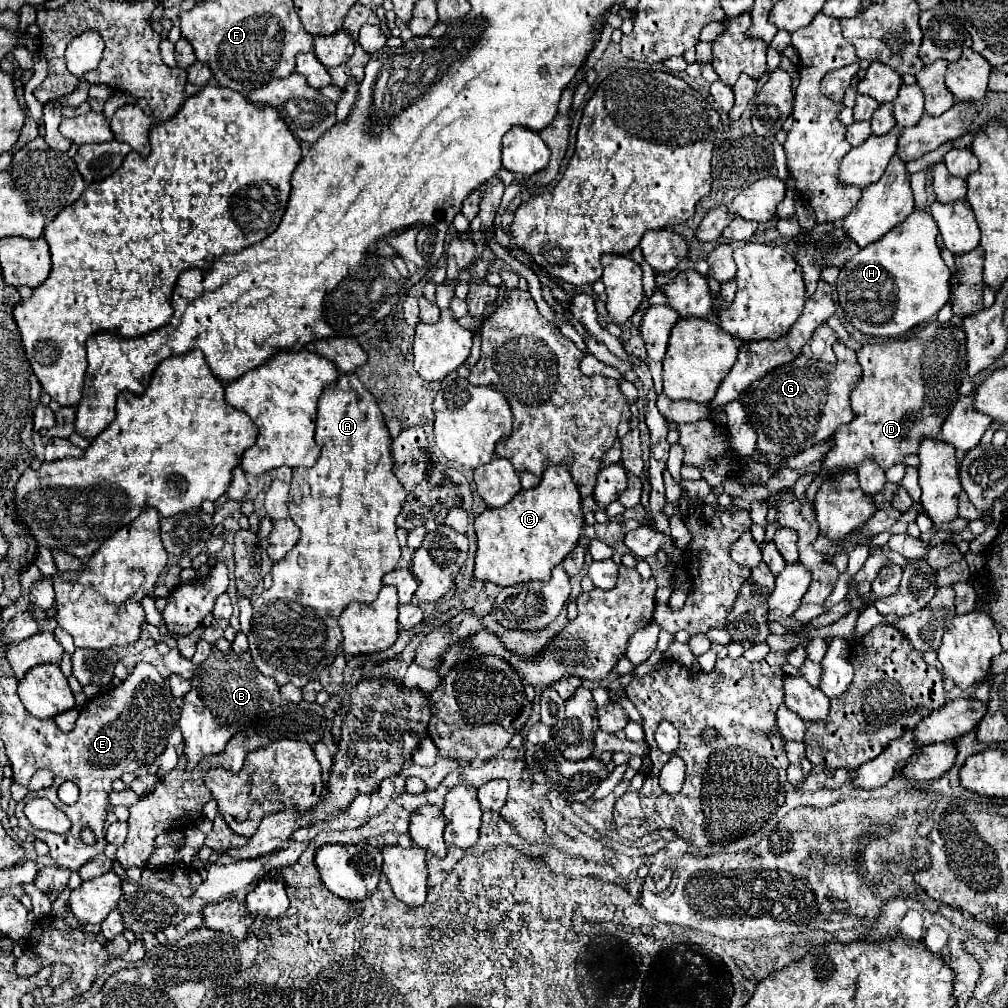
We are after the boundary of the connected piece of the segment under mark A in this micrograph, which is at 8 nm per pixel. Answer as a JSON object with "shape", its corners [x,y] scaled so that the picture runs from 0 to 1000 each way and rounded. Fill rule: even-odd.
{"shape":[[[337,371],[333,381],[323,383],[317,401],[315,401],[315,417],[313,417],[313,438],[319,442],[317,454],[310,464],[292,464],[292,472],[288,478],[288,488],[286,488],[286,506],[288,506],[288,514],[292,516],[292,520],[298,524],[298,536],[296,540],[288,546],[288,552],[284,552],[282,556],[274,558],[270,562],[270,581],[266,585],[262,585],[254,597],[250,599],[252,609],[250,609],[250,621],[246,627],[246,639],[248,639],[248,649],[252,653],[254,663],[262,669],[262,671],[270,671],[278,681],[282,679],[292,679],[296,683],[302,683],[308,675],[313,675],[317,665],[321,665],[325,659],[329,659],[331,651],[333,651],[333,643],[339,637],[339,625],[335,621],[335,611],[339,609],[339,605],[347,599],[347,597],[369,597],[377,583],[379,583],[379,571],[387,565],[393,563],[395,556],[397,556],[397,542],[395,542],[395,534],[393,534],[393,512],[403,496],[403,488],[397,480],[397,476],[391,472],[389,464],[391,464],[391,454],[389,454],[389,435],[385,429],[385,423],[381,419],[381,413],[375,405],[375,399],[371,397],[371,393],[367,393],[367,389],[363,389],[361,381],[355,377],[355,373],[349,371]]]}

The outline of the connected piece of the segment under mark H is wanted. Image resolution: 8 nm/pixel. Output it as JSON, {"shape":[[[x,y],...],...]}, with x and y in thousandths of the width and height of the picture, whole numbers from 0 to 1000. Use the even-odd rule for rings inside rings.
{"shape":[[[907,208],[895,222],[891,222],[879,234],[875,234],[875,238],[861,242],[847,256],[839,260],[829,280],[831,300],[849,327],[873,335],[895,333],[907,323],[925,317],[931,312],[931,308],[942,298],[942,266],[933,256],[929,234],[931,234],[931,224],[927,216],[919,208],[913,210]]]}

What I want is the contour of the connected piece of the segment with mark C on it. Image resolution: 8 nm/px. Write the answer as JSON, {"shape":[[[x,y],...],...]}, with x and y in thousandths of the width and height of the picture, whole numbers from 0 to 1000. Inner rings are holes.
{"shape":[[[548,460],[540,466],[538,476],[534,482],[526,486],[516,486],[504,500],[496,504],[484,504],[470,516],[472,532],[474,532],[474,548],[472,548],[472,562],[470,573],[484,575],[494,581],[508,581],[522,575],[546,575],[546,567],[554,562],[573,540],[573,534],[579,526],[579,512],[577,512],[577,494],[569,474],[565,472],[565,464],[562,460]]]}

